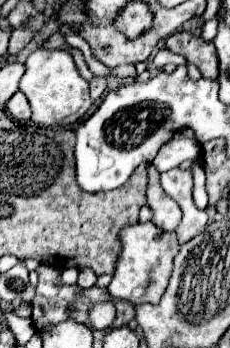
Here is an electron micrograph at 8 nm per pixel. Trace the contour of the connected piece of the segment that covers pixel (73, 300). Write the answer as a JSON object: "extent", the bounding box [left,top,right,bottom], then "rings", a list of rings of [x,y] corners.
{"extent":[32,264,112,328],"rings":[[[40,264],[36,268],[38,272],[38,286],[36,286],[36,298],[32,302],[32,320],[36,324],[36,328],[44,328],[44,326],[50,326],[50,320],[68,320],[68,318],[74,318],[86,326],[92,328],[90,320],[88,320],[88,312],[94,304],[98,302],[104,302],[104,300],[112,300],[108,290],[106,288],[98,288],[98,286],[92,286],[88,290],[80,288],[78,284],[70,284],[70,286],[64,286],[60,284],[60,268],[52,268],[52,266],[44,266]]]}

